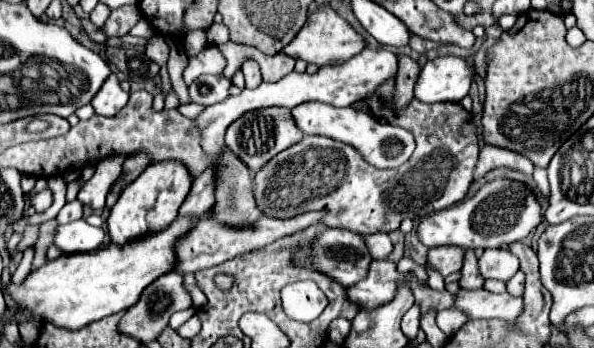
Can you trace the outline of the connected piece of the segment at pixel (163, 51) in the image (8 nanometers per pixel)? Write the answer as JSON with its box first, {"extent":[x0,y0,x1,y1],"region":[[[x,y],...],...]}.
{"extent":[145,34,169,66],"region":[[[153,34],[153,36],[149,38],[147,46],[145,46],[145,54],[147,54],[147,58],[151,58],[151,60],[157,62],[159,66],[163,66],[163,64],[167,62],[167,58],[169,58],[169,46],[167,46],[165,38]]]}

